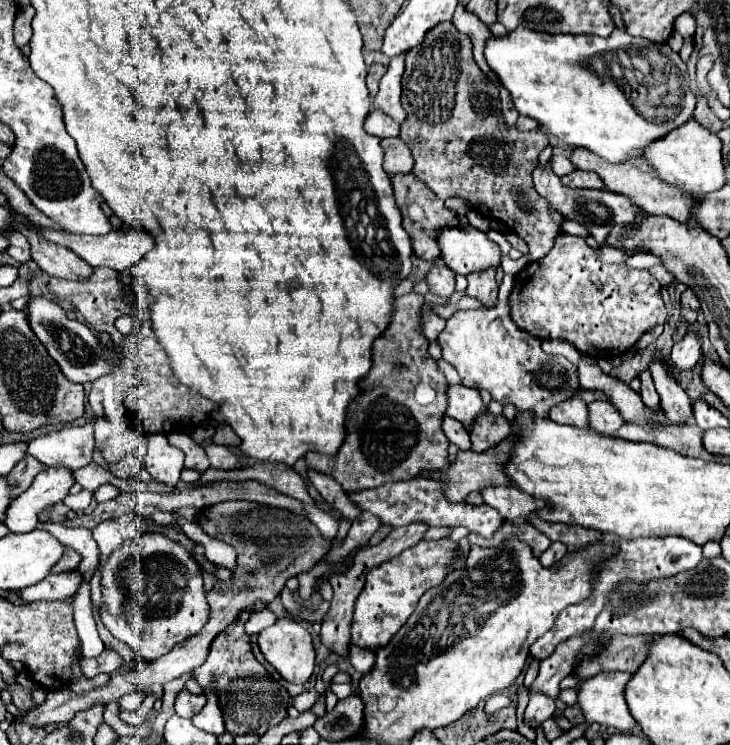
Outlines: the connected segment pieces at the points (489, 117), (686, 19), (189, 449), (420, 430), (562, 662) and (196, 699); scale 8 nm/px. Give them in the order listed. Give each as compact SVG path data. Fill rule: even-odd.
M442 22L426 34L426 42L406 52L406 66L402 74L402 106L406 120L402 122L400 138L410 146L414 154L416 178L422 178L438 198L448 200L452 196L466 198L474 210L488 218L500 220L508 230L514 230L530 246L534 260L544 258L560 232L560 212L556 212L532 186L532 170L538 166L538 158L548 144L548 136L534 128L532 132L518 132L508 128L500 112L500 96L494 82L490 82L472 58L472 42L466 34L458 32L452 22Z
M680 14L674 22L674 30L678 34L682 34L684 38L688 36L694 36L694 30L696 30L696 22L694 22L694 16L692 14Z
M172 432L172 434L168 434L168 442L184 452L184 456L186 456L184 466L186 468L198 470L200 474L204 474L210 468L210 462L206 458L206 452L188 434L184 434L184 432Z
M414 292L396 297L392 322L374 342L372 370L366 380L360 382L362 394L350 404L348 436L338 456L330 458L318 452L306 454L308 468L332 476L346 494L378 488L386 482L400 482L402 478L414 478L422 472L446 472L450 466L450 442L442 432L442 418L448 406L448 382L438 370L438 362L428 354L430 342L422 334L424 304L424 296ZM396 366L402 366L404 372L394 372ZM418 384L428 384L436 390L436 398L428 406L414 400Z
M582 634L582 638L570 638L570 642L564 642L558 646L558 650L540 662L540 674L530 686L530 692L542 692L548 698L558 698L558 684L562 678L566 678L573 672L574 654L578 654L578 646L582 642L588 642L590 636Z
M184 688L184 690L180 690L178 696L176 696L176 704L174 704L174 706L176 706L176 714L182 716L182 718L192 718L194 714L200 712L206 702L206 696L203 693L200 695L192 694L192 692L188 692L188 690Z

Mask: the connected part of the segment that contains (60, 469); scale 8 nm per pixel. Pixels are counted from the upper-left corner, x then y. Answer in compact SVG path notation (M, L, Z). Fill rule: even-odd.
M46 466L38 472L32 486L16 500L10 502L10 510L4 524L10 532L32 532L38 528L38 512L50 504L62 502L74 484L74 476L64 466Z

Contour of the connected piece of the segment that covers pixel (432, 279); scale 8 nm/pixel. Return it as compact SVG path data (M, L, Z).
M432 266L432 270L426 276L426 282L430 286L432 294L438 294L442 298L448 298L454 294L454 272L446 266Z

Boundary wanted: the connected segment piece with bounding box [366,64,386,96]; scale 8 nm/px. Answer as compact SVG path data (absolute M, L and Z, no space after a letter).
M374 64L374 66L370 66L370 70L368 70L368 78L366 78L370 96L374 96L374 94L378 92L378 82L380 82L380 78L384 76L384 72L386 72L386 68L384 68L382 64Z

